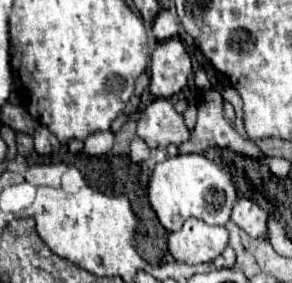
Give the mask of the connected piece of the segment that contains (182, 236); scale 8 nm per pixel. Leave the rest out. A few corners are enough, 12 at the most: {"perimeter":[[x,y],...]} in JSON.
{"perimeter":[[186,219],[168,237],[176,261],[214,261],[228,245],[226,227]]}

